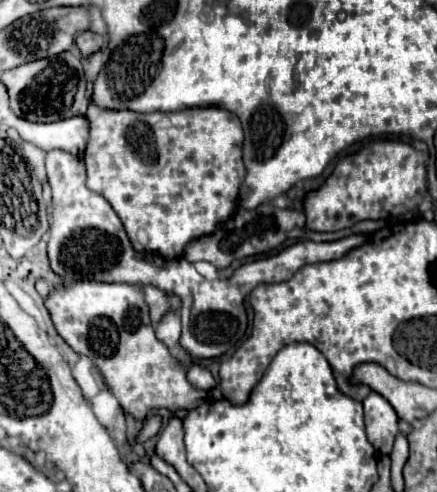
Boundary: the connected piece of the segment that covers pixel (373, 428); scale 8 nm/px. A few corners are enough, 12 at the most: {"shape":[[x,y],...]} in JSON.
{"shape":[[376,392],[364,398],[370,444],[390,454],[398,416]]}

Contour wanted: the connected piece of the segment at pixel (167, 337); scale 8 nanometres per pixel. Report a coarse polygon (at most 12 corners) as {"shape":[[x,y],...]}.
{"shape":[[166,312],[154,330],[168,348],[180,338],[180,314]]}

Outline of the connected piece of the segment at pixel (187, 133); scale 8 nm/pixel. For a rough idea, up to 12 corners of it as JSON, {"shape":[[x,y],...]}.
{"shape":[[88,106],[86,186],[138,252],[180,258],[236,210],[222,108]]}

